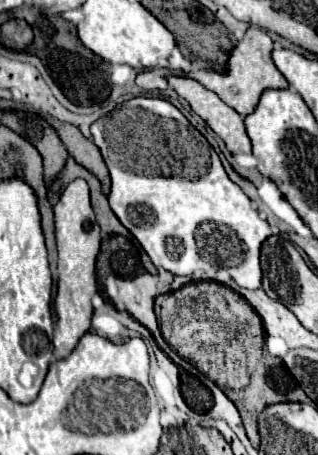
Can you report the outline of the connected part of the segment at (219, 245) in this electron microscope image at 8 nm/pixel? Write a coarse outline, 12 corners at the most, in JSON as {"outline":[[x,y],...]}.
{"outline":[[170,101],[90,133],[154,265],[262,287],[270,227]]}

